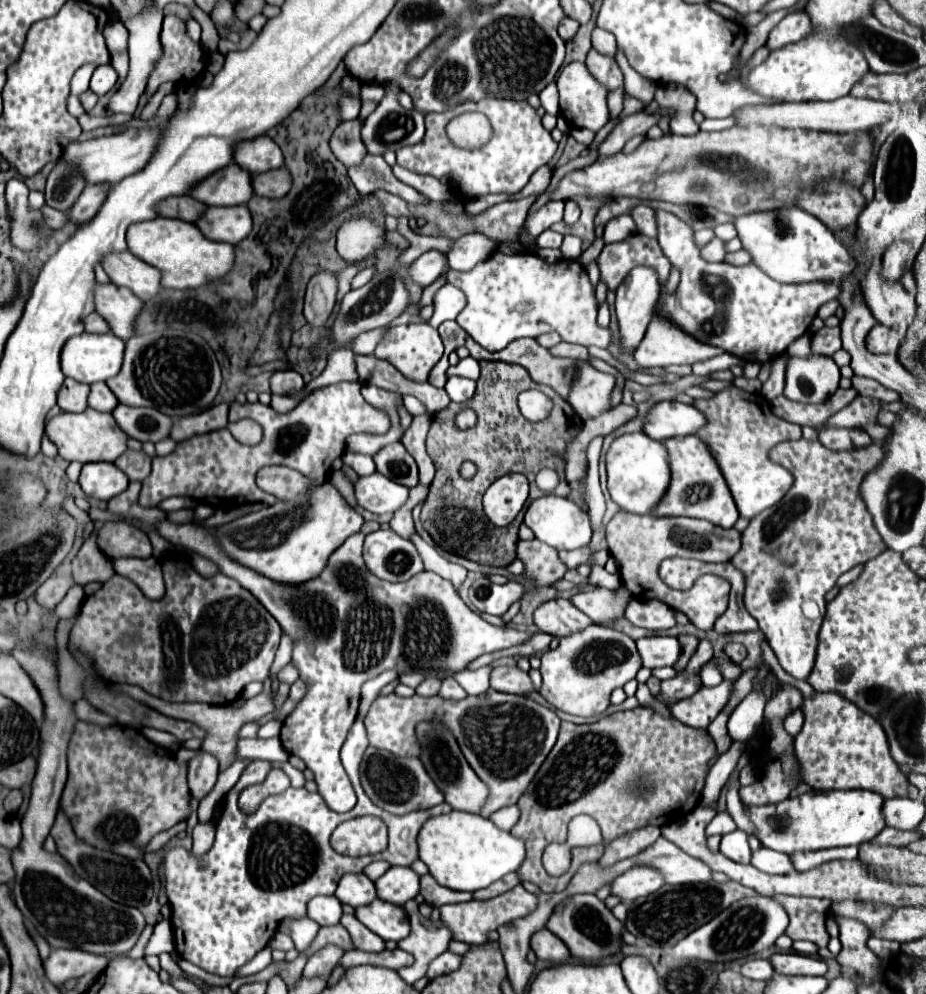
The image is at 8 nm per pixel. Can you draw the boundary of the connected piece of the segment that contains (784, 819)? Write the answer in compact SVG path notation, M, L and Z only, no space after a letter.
M830 790L830 792L806 792L794 798L786 798L778 804L744 806L746 816L756 828L756 838L762 846L784 852L812 852L836 846L860 846L876 838L884 822L884 798L870 790Z

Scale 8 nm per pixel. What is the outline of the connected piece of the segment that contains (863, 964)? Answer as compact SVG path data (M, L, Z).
M838 918L840 924L840 942L842 950L836 956L840 966L846 972L856 972L862 976L876 976L880 972L878 956L866 946L870 932L856 920Z

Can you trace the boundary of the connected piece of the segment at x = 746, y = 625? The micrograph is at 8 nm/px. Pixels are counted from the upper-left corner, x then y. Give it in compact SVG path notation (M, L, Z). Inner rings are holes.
M704 562L704 572L712 572L730 580L731 590L726 612L718 618L714 630L718 634L734 634L734 632L756 632L758 622L748 614L744 606L744 574L742 570L732 568L732 562L726 564L708 564Z

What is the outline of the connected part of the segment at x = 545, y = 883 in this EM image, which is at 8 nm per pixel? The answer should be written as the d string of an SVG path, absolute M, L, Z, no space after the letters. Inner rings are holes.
M638 710L616 712L606 718L600 718L598 722L582 724L582 726L572 722L562 722L558 742L554 744L552 752L548 754L548 758L536 772L534 780L518 800L520 820L510 832L526 840L526 860L518 868L520 878L534 882L536 886L540 886L542 892L562 892L570 882L570 878L576 874L576 870L584 866L584 862L598 862L602 858L606 848L604 844L624 834L630 834L638 828L644 828L648 824L662 826L662 824L670 824L686 818L688 812L692 812L698 806L698 800L704 788L704 778L708 772L708 762L714 754L716 754L716 746L714 746L714 740L706 734L706 730L690 728L678 720L668 720L662 716L640 716ZM638 778L644 778L650 792L644 796L630 796L626 790ZM578 814L590 814L600 824L602 844L588 846L588 848L572 848L570 870L560 878L550 878L550 874L542 866L542 852L550 842L566 842L568 822Z

